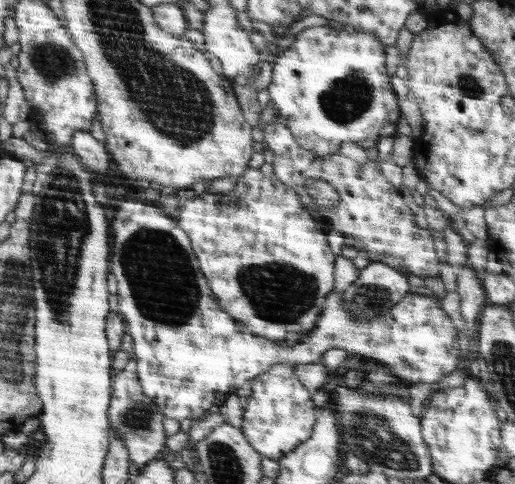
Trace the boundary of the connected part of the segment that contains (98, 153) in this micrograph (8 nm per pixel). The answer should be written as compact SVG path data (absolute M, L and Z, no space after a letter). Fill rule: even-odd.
M76 132L71 141L73 152L99 177L106 177L108 173L108 155L102 145L90 132Z

